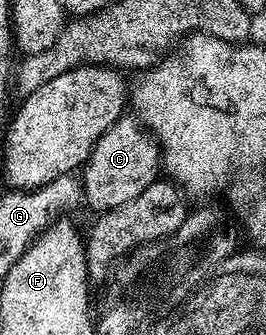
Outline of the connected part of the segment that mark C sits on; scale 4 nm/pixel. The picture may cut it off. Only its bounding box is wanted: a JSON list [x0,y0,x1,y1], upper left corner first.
[80,114,160,214]

